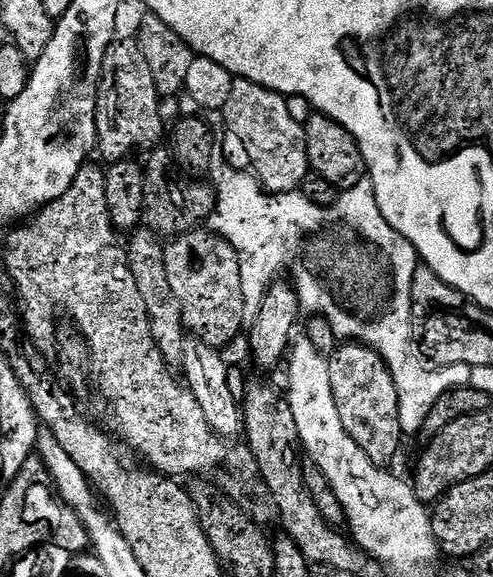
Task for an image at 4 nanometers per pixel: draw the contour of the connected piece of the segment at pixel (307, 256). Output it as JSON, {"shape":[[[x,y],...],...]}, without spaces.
{"shape":[[[227,170],[224,174],[214,175],[216,183],[213,189],[217,197],[209,219],[210,229],[239,254],[241,292],[245,296],[244,323],[257,320],[267,287],[291,273],[289,278],[299,297],[300,311],[317,318],[327,318],[339,340],[367,346],[385,360],[398,390],[399,419],[404,435],[420,433],[439,397],[447,390],[470,383],[472,367],[429,368],[420,354],[419,344],[413,338],[412,292],[413,276],[421,259],[413,244],[409,244],[409,240],[394,230],[385,216],[381,216],[373,183],[370,180],[358,182],[353,188],[342,191],[332,206],[318,206],[310,202],[303,192],[272,194],[263,189],[262,182],[254,173],[246,173]]]}

